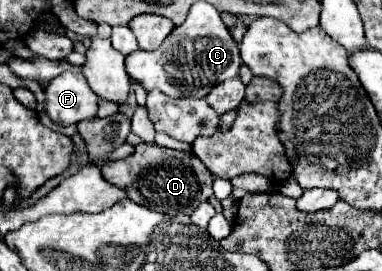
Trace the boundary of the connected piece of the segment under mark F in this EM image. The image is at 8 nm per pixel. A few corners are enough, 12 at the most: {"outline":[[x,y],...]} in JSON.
{"outline":[[63,72],[45,90],[47,114],[69,126],[97,116],[83,74]]}

